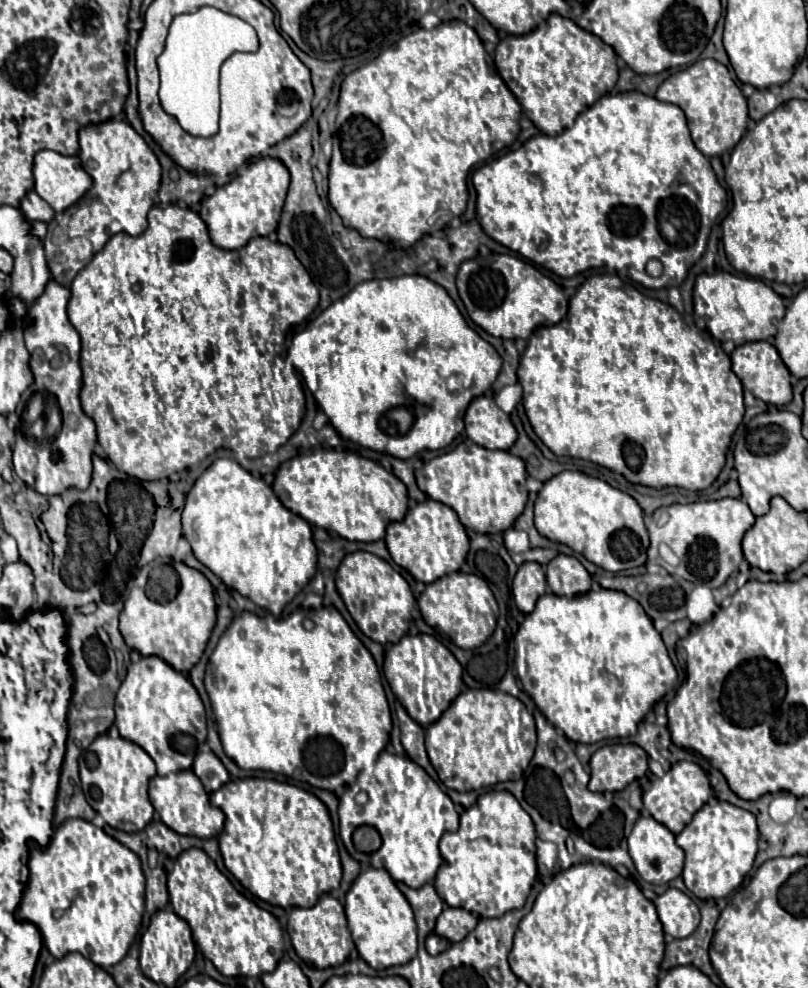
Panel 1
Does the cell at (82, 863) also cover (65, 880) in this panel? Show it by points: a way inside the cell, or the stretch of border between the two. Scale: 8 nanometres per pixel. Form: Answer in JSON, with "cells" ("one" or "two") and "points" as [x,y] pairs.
{"cells":"one","points":[[74,879]]}

